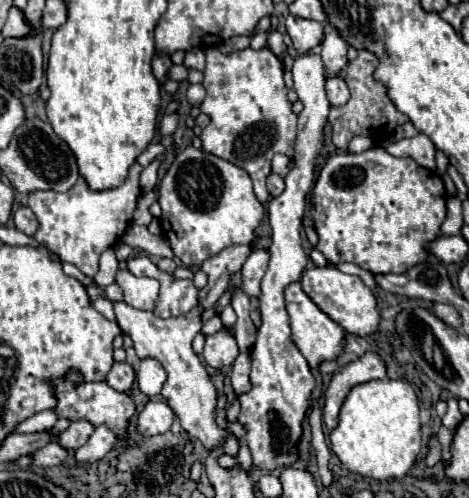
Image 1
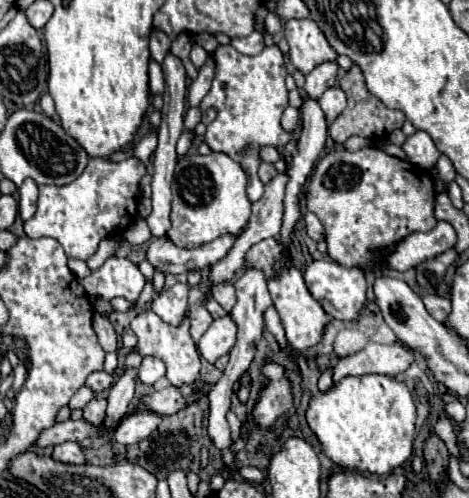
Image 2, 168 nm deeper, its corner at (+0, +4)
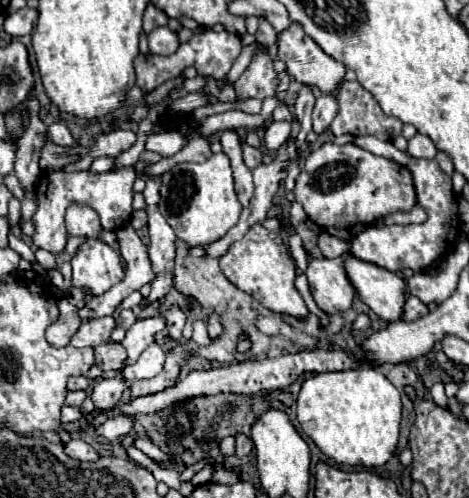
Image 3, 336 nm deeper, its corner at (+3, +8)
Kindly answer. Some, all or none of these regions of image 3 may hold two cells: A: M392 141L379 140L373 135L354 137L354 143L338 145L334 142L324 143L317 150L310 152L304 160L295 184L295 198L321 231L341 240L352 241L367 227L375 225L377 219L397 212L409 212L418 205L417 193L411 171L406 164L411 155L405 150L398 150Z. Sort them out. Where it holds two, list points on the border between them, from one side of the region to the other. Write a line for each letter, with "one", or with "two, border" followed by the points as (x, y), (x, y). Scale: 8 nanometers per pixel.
A: two, border (353, 143), (377, 155), (405, 165)

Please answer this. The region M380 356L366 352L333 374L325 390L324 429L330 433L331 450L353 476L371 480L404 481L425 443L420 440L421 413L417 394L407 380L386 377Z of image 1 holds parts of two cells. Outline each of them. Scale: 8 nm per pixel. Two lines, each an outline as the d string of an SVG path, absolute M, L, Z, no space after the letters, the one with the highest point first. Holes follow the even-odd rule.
M368 351L355 362L346 364L334 373L330 385L325 390L325 403L322 408L324 429L331 433L336 428L342 403L346 401L348 393L354 386L384 378L386 372L382 358Z
M390 379L354 386L340 409L339 422L330 433L331 450L353 476L371 480L404 481L425 443L420 440L421 413L417 394L407 380Z

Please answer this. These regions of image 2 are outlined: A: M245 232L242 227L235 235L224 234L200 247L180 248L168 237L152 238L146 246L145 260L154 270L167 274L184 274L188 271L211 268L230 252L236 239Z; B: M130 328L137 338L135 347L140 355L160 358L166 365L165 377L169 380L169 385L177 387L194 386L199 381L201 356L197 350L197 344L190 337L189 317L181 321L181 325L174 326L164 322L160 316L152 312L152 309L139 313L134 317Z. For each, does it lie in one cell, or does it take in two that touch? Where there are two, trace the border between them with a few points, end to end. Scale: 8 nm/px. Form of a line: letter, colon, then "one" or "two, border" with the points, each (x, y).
A: one
B: one

